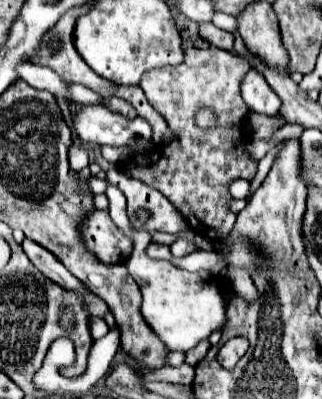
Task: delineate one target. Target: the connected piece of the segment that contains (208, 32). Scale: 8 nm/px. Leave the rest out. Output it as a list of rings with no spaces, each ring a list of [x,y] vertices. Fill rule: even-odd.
[[[201,22],[199,24],[199,36],[203,40],[207,40],[209,44],[217,46],[217,48],[223,48],[223,50],[233,50],[233,34],[213,26],[211,22]]]

